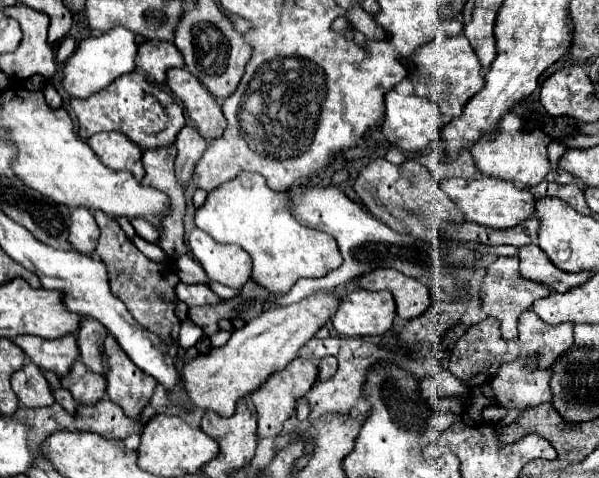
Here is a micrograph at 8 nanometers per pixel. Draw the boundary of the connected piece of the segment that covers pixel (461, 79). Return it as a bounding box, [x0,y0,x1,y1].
[411,35,483,117]

